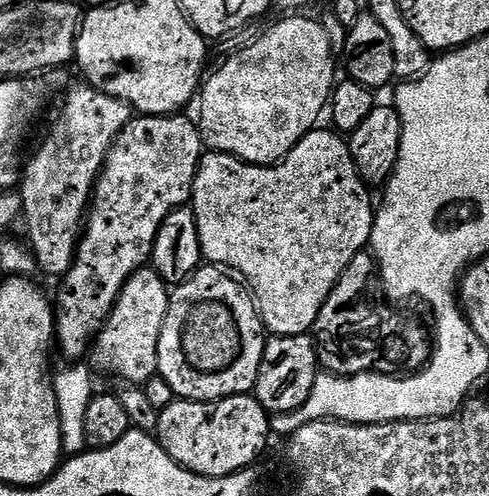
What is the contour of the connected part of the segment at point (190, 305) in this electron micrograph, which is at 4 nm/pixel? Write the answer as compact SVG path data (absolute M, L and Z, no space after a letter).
M203 265L192 278L185 279L170 291L168 313L160 329L158 374L172 385L175 396L182 401L212 403L230 395L249 395L256 385L267 342L268 332L258 315L254 296L233 274L217 265Z

